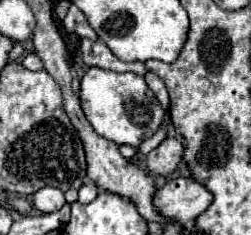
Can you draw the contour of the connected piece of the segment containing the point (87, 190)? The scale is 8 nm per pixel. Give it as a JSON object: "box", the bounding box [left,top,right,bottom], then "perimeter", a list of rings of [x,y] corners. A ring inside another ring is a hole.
{"box":[78,182,98,204],"perimeter":[[[86,182],[86,184],[80,188],[78,200],[80,200],[82,204],[88,204],[88,202],[92,202],[92,198],[96,198],[96,194],[98,194],[96,184],[94,184],[94,182]]]}

